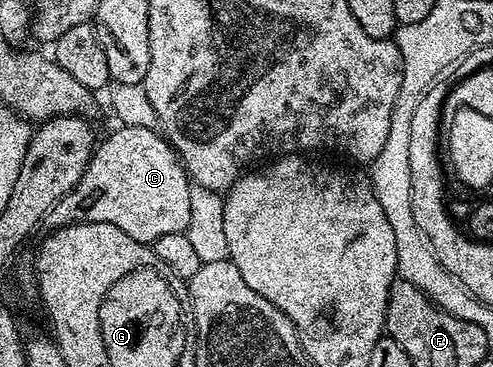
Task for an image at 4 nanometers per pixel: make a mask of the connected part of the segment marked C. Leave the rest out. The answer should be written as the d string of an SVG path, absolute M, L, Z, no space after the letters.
M117 129L109 134L108 144L95 145L81 180L48 211L47 223L57 229L68 224L106 222L147 245L162 234L187 232L192 184L175 148L157 129Z

